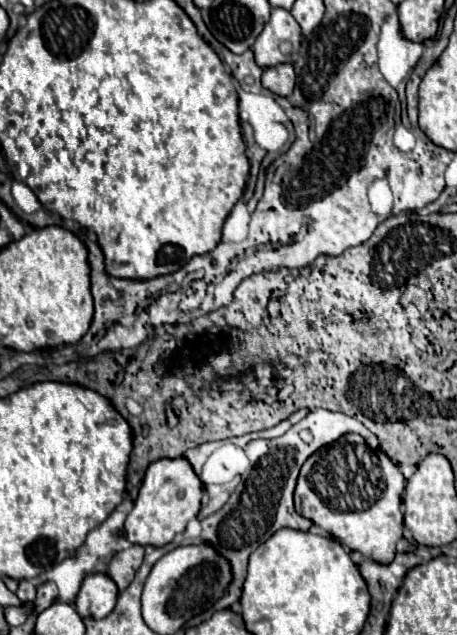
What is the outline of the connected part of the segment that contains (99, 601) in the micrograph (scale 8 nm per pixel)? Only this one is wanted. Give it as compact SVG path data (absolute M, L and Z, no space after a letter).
M88 574L76 596L74 608L82 618L106 618L118 600L118 586L108 574Z

